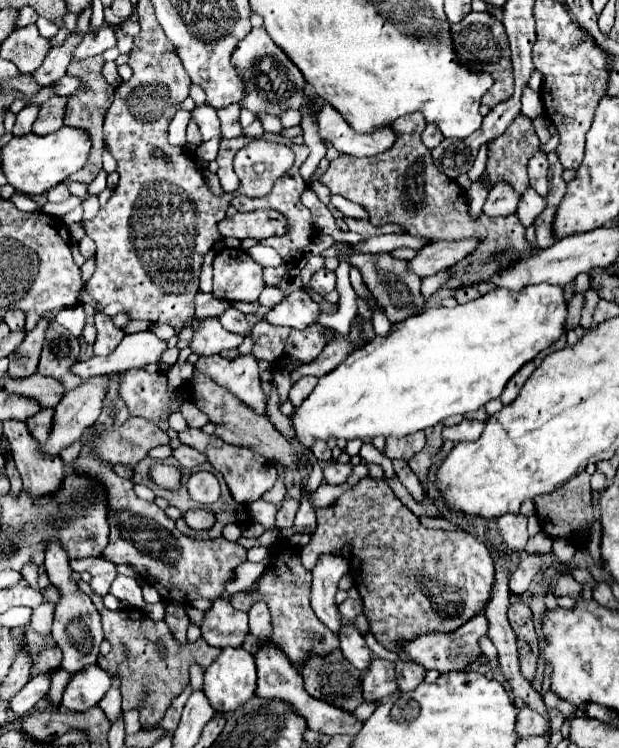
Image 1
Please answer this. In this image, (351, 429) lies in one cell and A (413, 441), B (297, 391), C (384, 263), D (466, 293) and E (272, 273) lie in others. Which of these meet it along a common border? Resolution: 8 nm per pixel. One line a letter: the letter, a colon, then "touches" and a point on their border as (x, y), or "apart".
A: touches (405, 437)
B: touches (309, 394)
C: touches (411, 316)
D: touches (477, 298)
E: apart

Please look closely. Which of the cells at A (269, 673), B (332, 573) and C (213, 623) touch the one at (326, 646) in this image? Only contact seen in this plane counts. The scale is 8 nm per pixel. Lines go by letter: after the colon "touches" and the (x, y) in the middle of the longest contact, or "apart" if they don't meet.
A: touches (284, 656)
B: touches (314, 611)
C: touches (235, 608)

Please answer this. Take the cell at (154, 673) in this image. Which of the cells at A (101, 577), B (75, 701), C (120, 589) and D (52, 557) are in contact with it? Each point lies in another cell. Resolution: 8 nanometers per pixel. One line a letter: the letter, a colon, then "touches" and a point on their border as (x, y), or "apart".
A: touches (94, 591)
B: touches (103, 669)
C: touches (135, 608)
D: touches (94, 606)

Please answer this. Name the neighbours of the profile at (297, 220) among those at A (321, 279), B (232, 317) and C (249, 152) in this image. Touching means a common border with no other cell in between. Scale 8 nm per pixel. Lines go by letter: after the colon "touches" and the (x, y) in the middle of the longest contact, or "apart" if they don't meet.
A: apart
B: apart
C: touches (277, 178)

